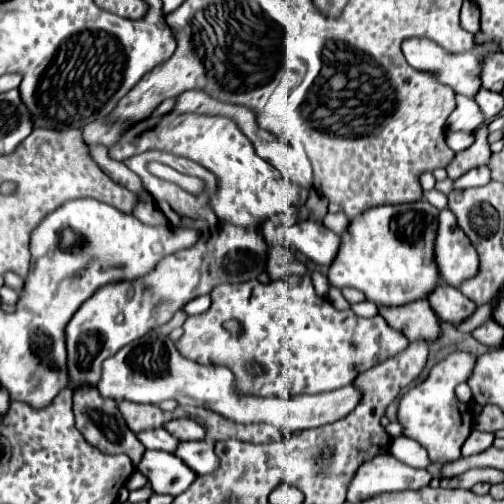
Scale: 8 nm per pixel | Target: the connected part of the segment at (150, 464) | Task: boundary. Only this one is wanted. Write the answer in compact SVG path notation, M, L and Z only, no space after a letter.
M147 450L137 468L143 476L147 476L151 488L157 494L171 496L183 494L197 476L179 456L157 450Z

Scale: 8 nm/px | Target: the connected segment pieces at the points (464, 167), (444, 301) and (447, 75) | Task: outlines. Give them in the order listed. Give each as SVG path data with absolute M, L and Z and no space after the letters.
M481 124L475 130L475 142L467 150L457 152L457 156L447 166L447 174L449 174L451 180L457 180L459 176L469 172L471 168L487 164L489 158L491 158L491 148L489 148L489 142L487 142L487 126Z
M441 284L441 288L433 290L433 294L429 294L429 304L433 306L435 314L451 324L463 322L465 318L469 318L477 304L471 302L467 296L463 296L457 288L451 288L447 284Z
M409 38L403 42L403 54L407 62L423 72L435 72L439 76L439 82L449 84L457 94L463 94L467 98L475 98L475 94L481 90L481 70L483 70L483 60L475 56L473 52L463 52L463 54L447 54L441 46L431 42L429 38Z

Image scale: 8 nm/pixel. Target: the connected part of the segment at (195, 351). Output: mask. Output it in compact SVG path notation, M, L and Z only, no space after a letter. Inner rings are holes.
M303 276L303 278L281 278L281 280L273 280L273 282L269 282L269 284L261 284L259 280L249 280L249 282L241 282L241 284L221 284L221 286L213 288L211 298L213 298L213 304L211 304L211 308L209 308L207 312L197 314L197 316L189 316L189 318L185 320L185 324L183 324L185 334L183 334L183 338L177 342L177 348L181 350L181 354L189 356L189 358L195 360L195 362L229 366L229 368L237 374L237 380L241 382L241 390L249 390L249 394L257 394L257 396L279 396L279 398L289 398L289 396L292 396L290 398L293 398L293 394L319 394L319 392L337 390L337 388L341 388L341 386L351 384L353 378L355 378L359 372L363 372L363 370L367 370L367 368L371 368L371 366L375 366L375 364L379 364L379 362L383 362L383 360L387 360L387 358L391 358L391 356L395 356L395 354L401 354L401 352L407 350L407 346L409 346L409 340L405 338L405 334L401 334L401 332L397 332L395 328L391 328L391 326L385 322L383 316L361 318L361 316L357 316L353 310L337 310L327 298L321 298L321 296L315 294L315 288L313 288L309 276ZM229 320L237 320L243 330L241 330L239 334L229 332L229 330L223 326L223 324L229 322ZM251 362L257 364L257 366L261 366L261 374L253 376L253 380L241 380L241 364L251 364Z

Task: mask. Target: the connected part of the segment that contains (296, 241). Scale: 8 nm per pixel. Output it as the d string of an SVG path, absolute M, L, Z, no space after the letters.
M303 220L287 228L287 242L295 250L301 250L315 264L329 266L337 258L337 250L341 248L343 240L323 224L315 224L313 220Z

